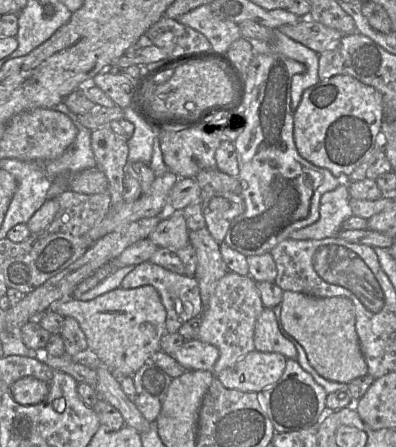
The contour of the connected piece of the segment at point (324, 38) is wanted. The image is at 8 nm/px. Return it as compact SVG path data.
M302 18L297 24L283 25L278 29L289 38L305 45L318 54L344 37L338 30L308 18Z

